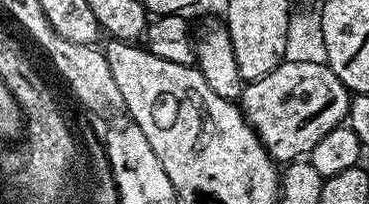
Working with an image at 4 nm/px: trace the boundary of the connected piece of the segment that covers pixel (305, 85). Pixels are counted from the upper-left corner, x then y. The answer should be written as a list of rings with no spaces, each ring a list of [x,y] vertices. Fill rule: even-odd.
[[[284,61],[277,68],[273,68],[273,72],[269,72],[265,76],[261,76],[257,80],[246,83],[243,87],[243,93],[237,99],[237,105],[243,111],[243,115],[247,118],[247,123],[255,130],[255,135],[261,140],[261,144],[267,151],[271,153],[271,157],[279,164],[290,164],[296,160],[302,159],[304,156],[310,155],[312,148],[326,136],[327,133],[333,132],[333,128],[344,125],[348,121],[350,112],[350,104],[353,95],[345,84],[341,84],[341,80],[337,80],[334,72],[327,67],[327,63],[291,63]]]

